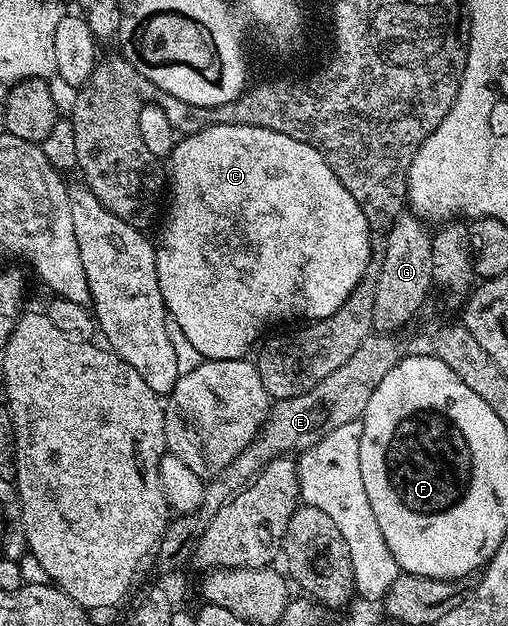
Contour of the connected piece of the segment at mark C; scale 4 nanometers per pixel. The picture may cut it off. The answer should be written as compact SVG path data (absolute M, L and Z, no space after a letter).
M257 125L206 127L206 131L190 133L177 140L171 157L166 161L166 181L170 186L172 202L169 205L167 202L166 212L163 214L164 226L160 229L160 242L157 240L154 245L158 287L162 291L169 318L182 327L186 339L190 339L190 343L198 349L202 357L209 361L241 360L247 354L244 352L261 340L260 332L271 321L288 321L291 317L304 317L305 322L323 321L325 317L334 315L334 311L338 311L338 307L346 303L350 291L358 287L372 258L374 238L368 230L366 215L362 215L362 207L354 203L354 195L350 195L350 191L342 187L338 175L330 171L330 163L326 163L323 155L310 143L302 143L302 139L294 139L290 135L282 135L278 131L270 131Z

